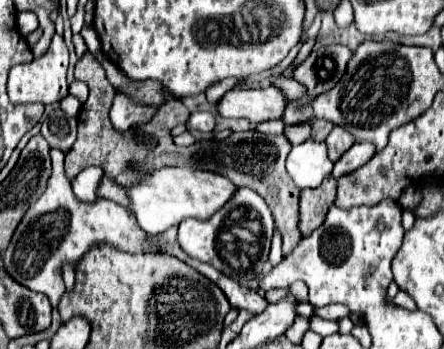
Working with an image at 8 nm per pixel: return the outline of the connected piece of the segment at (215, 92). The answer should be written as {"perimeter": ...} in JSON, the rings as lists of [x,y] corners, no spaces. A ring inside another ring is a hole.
{"perimeter":[[[225,79],[225,81],[215,83],[211,89],[207,89],[207,91],[205,91],[207,101],[215,105],[215,103],[217,103],[217,101],[219,101],[219,99],[229,91],[229,89],[233,89],[233,87],[237,85],[237,81],[239,81],[239,79]]]}

